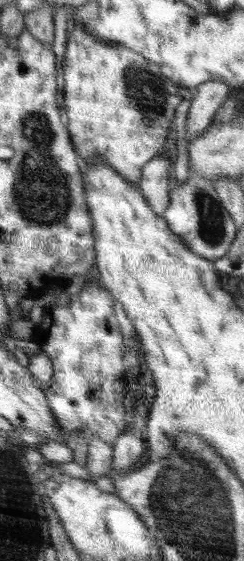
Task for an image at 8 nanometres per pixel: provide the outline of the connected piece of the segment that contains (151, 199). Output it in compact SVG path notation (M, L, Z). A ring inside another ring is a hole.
M166 151L159 153L145 165L138 184L141 195L159 217L162 217L165 209L169 207L169 163L173 162Z

